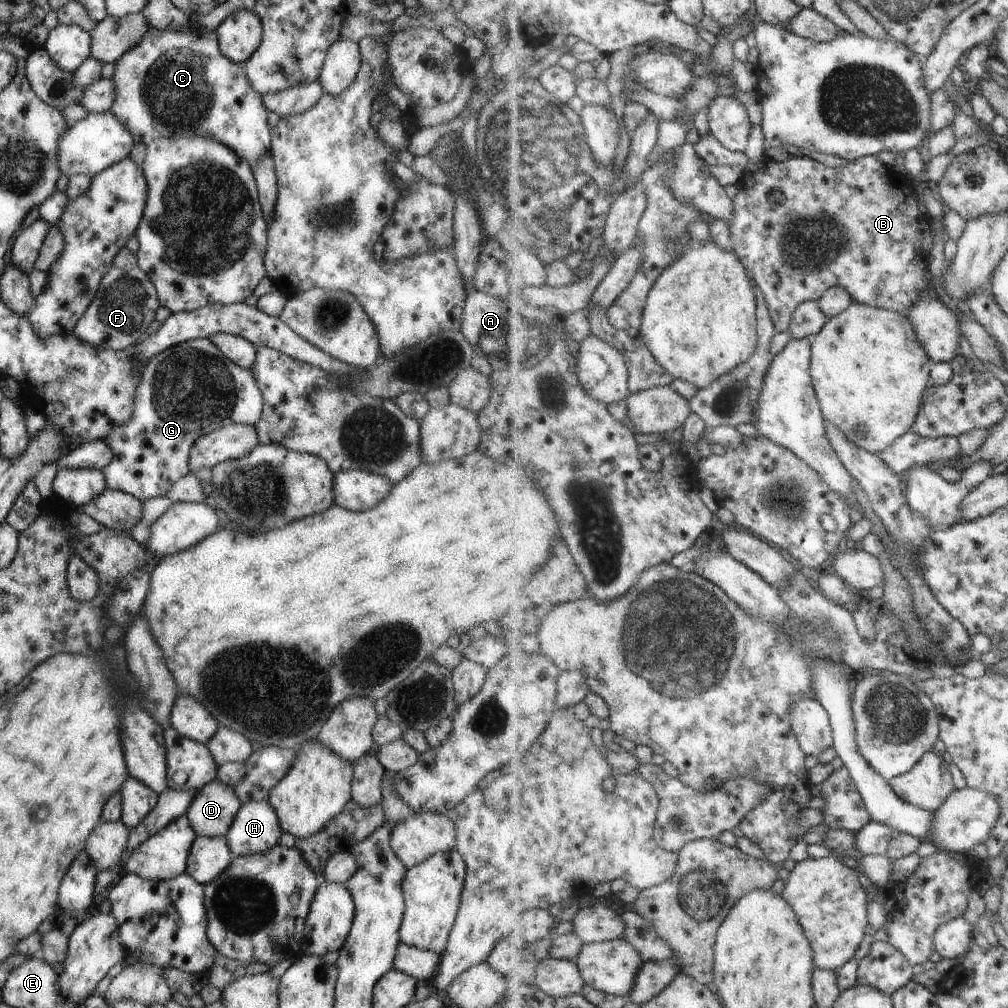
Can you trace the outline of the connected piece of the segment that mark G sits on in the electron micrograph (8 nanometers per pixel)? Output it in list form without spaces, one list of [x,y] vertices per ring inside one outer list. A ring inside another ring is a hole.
[[[207,337],[166,348],[146,362],[136,388],[129,420],[103,440],[113,453],[111,460],[100,470],[105,486],[131,495],[141,502],[154,496],[165,496],[167,489],[176,480],[190,472],[188,452],[201,435],[230,424],[253,427],[261,411],[262,394],[250,369],[233,364]]]

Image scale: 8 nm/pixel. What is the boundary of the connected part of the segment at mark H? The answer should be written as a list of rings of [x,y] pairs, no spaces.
[[[267,800],[245,801],[225,834],[233,856],[267,852],[281,836],[277,815]]]

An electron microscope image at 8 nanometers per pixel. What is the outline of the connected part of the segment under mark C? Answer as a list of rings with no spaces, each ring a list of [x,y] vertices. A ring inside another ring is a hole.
[[[149,26],[145,34],[129,47],[121,56],[117,58],[113,65],[113,74],[111,80],[114,86],[114,101],[109,107],[109,112],[127,129],[134,141],[146,145],[148,142],[155,140],[157,137],[207,137],[215,142],[221,143],[223,146],[230,148],[236,152],[239,158],[246,160],[250,168],[253,167],[260,158],[266,153],[270,154],[270,127],[266,123],[266,108],[262,103],[261,96],[250,87],[249,81],[246,79],[243,66],[240,63],[231,62],[226,59],[220,52],[218,47],[218,38],[215,29],[203,29],[200,31],[195,29],[181,29],[180,31],[162,31]]]

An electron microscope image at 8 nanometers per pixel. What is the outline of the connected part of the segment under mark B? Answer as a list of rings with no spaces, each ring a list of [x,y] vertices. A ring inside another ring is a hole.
[[[707,133],[700,137],[695,148],[698,155],[709,165],[729,165],[738,167],[744,172],[744,182],[737,186],[738,191],[733,198],[736,214],[729,226],[736,254],[746,268],[754,272],[754,279],[764,292],[778,332],[789,332],[793,313],[801,303],[818,301],[828,289],[833,287],[844,288],[852,296],[854,302],[902,314],[909,310],[909,307],[912,307],[912,304],[916,302],[916,298],[923,293],[933,293],[937,297],[928,280],[929,252],[931,252],[931,246],[933,246],[933,234],[931,234],[929,225],[930,218],[929,214],[926,214],[920,207],[921,202],[918,200],[917,192],[910,183],[912,178],[907,174],[904,175],[885,166],[873,155],[850,161],[845,168],[829,168],[821,162],[811,160],[808,154],[803,158],[793,157],[783,163],[776,162],[766,155],[762,155],[757,163],[751,162],[751,160],[748,162],[744,153],[732,151],[723,146],[713,133]]]

